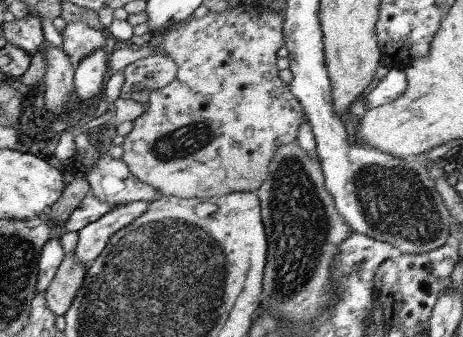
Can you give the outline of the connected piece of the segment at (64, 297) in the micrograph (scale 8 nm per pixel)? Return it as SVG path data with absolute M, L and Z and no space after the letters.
M73 252L64 254L49 286L43 293L45 306L55 317L63 316L67 312L75 293L81 286L86 267L79 260L75 260Z

